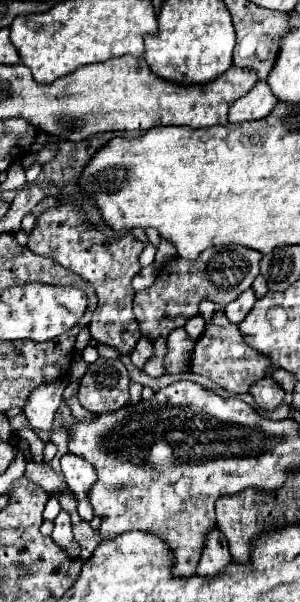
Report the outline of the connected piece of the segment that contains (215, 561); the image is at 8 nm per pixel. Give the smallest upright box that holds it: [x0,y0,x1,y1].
[197,528,233,576]

